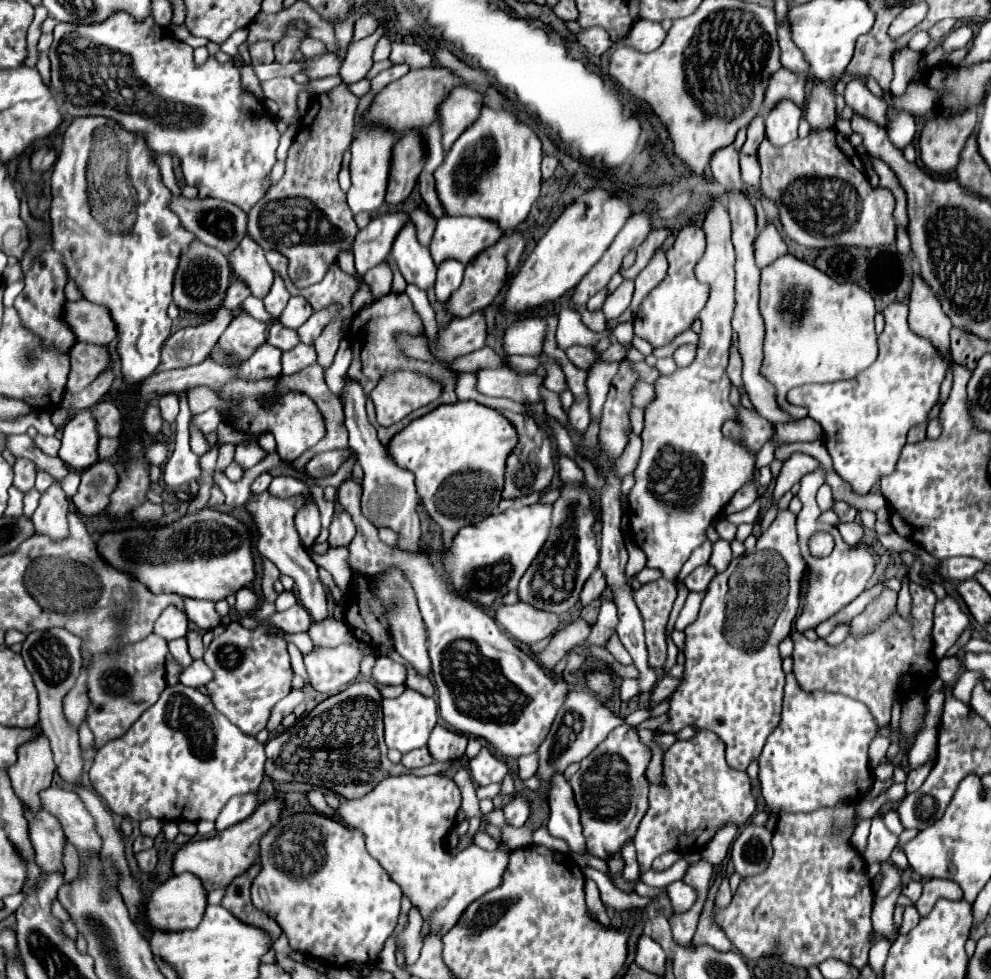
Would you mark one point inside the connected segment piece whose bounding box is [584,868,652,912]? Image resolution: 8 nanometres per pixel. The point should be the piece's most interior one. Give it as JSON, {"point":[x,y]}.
{"point":[611,896]}

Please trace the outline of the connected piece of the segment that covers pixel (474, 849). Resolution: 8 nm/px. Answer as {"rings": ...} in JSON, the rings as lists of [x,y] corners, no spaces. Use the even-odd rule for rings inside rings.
{"rings":[[[392,776],[384,778],[376,790],[368,792],[366,796],[358,800],[346,800],[340,804],[338,814],[344,824],[364,832],[366,836],[366,848],[372,858],[380,862],[380,866],[388,872],[388,876],[400,886],[402,894],[412,900],[414,906],[420,908],[420,914],[430,920],[432,930],[442,930],[442,934],[456,924],[456,918],[460,918],[460,912],[468,908],[474,900],[484,896],[486,892],[498,888],[502,884],[502,874],[508,866],[510,854],[506,850],[494,850],[486,852],[478,846],[468,846],[466,850],[458,852],[456,856],[448,856],[446,852],[446,834],[456,824],[456,814],[460,808],[460,788],[450,776]]]}

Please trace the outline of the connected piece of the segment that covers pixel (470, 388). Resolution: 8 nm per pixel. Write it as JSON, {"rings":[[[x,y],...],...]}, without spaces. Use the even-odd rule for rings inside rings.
{"rings":[[[458,372],[456,376],[456,396],[458,400],[476,400],[490,408],[504,408],[515,413],[525,413],[522,404],[512,404],[512,400],[500,400],[500,398],[488,398],[476,390],[476,376],[472,372]]]}

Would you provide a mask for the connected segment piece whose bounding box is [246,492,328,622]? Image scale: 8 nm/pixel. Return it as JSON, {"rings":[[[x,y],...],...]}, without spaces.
{"rings":[[[262,492],[262,494],[250,494],[248,496],[246,510],[256,524],[256,534],[258,534],[256,548],[258,548],[258,552],[264,558],[272,560],[282,574],[294,578],[298,598],[300,598],[302,606],[308,610],[312,622],[322,622],[328,618],[326,590],[324,590],[322,582],[318,580],[318,566],[312,562],[308,550],[302,546],[300,536],[298,536],[296,526],[294,526],[294,516],[304,504],[306,504],[304,494],[292,496],[292,498],[274,498],[270,492]]]}

